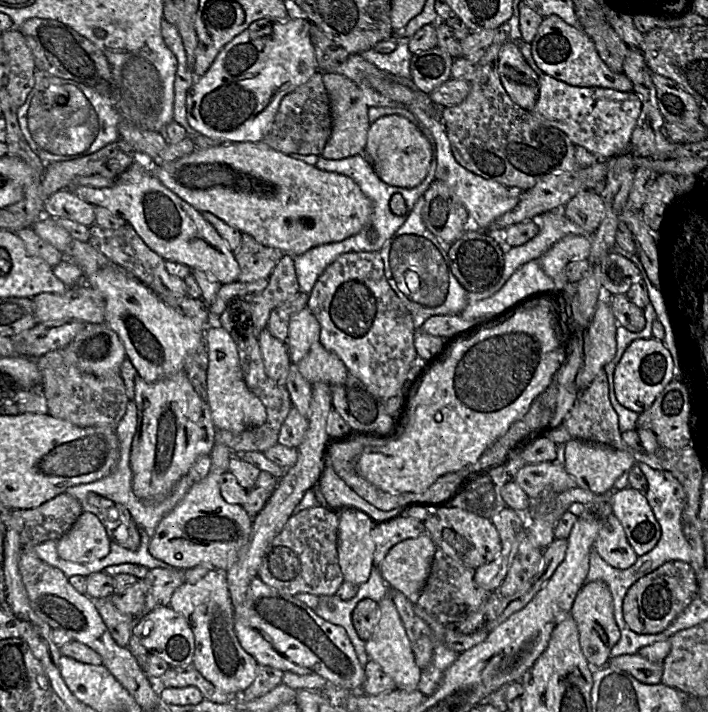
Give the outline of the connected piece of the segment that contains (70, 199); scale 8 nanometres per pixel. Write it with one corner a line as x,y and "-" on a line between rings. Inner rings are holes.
70,189
53,193
44,203
45,215
66,218
87,227
95,223
95,206
80,199

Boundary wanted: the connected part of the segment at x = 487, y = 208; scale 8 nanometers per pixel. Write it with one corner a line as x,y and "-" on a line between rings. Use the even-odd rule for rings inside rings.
418,107
404,108
412,112
432,133
436,146
436,179
443,181
465,206
468,212
468,230
483,230
487,232
496,219
512,210
518,204
522,190
508,188
498,182
485,179
461,166
452,154
450,141
441,119
436,118
433,114
428,114

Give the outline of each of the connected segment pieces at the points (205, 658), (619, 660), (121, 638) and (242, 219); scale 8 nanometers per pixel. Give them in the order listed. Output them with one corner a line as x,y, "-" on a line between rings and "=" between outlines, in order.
211,570
194,584
185,582
172,594
170,605
189,624
195,638
193,665
218,689
241,694
255,680
257,661
240,645
234,631
234,607
225,573
=
638,654
610,657
606,666
621,669
645,684
659,684
663,675
663,661
652,662
=
110,597
98,598
94,600
94,605
115,642
121,647
127,647
133,633
135,618
120,612
=
263,141
221,143
194,151
173,162
153,167
159,181
200,212
209,212
228,225
247,233
262,245
278,248
292,257
322,244
342,241
370,224
372,203
348,176
318,169
293,159

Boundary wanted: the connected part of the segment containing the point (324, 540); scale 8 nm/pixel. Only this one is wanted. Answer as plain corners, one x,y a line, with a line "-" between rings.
322,506
293,514
274,538
258,570
258,577
281,593
333,596
344,582
338,561
338,511

